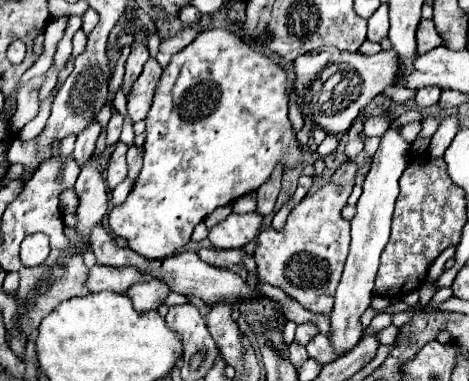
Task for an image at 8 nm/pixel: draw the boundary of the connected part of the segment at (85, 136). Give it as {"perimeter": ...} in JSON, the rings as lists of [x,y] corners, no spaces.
{"perimeter":[[[92,122],[88,128],[84,128],[84,132],[78,134],[78,140],[76,140],[76,148],[74,148],[74,158],[78,160],[78,164],[86,164],[88,158],[92,156],[92,150],[96,146],[96,140],[102,132],[102,126],[98,122]]]}

